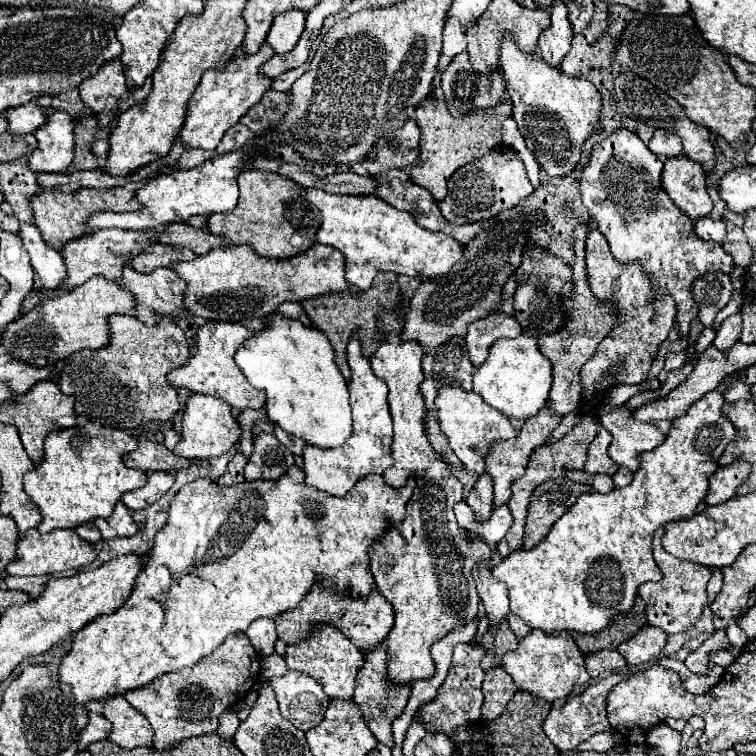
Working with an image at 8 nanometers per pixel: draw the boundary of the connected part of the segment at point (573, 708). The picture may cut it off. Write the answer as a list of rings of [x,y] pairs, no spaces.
[[[622,673],[610,675],[610,677],[606,677],[606,679],[602,679],[602,681],[594,683],[594,685],[590,685],[584,693],[580,693],[580,695],[576,695],[576,697],[570,697],[564,707],[552,709],[552,711],[548,713],[548,717],[546,717],[544,723],[542,723],[542,729],[544,729],[544,733],[548,735],[548,739],[556,745],[558,751],[574,749],[578,743],[586,741],[586,739],[588,739],[590,735],[594,735],[594,733],[610,732],[612,734],[618,734],[608,722],[606,695],[608,695],[608,691],[610,691],[616,683],[620,683],[620,681],[626,679],[626,677],[628,677],[628,675],[622,675]]]

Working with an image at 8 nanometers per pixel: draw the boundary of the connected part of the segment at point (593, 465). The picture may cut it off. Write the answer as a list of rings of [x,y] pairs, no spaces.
[[[600,427],[594,443],[588,447],[588,459],[584,463],[586,473],[606,473],[606,475],[616,473],[618,467],[608,457],[608,443],[610,441],[612,441],[612,435],[608,435],[608,431],[604,427]]]

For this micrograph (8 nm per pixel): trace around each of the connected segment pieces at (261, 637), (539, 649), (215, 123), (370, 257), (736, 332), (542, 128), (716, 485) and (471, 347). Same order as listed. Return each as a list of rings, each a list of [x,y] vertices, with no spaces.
[[[256,619],[256,623],[252,623],[252,627],[248,627],[246,635],[260,655],[274,653],[274,641],[278,639],[276,629],[274,629],[274,619]]]
[[[532,629],[514,651],[508,651],[502,659],[502,669],[512,677],[512,681],[524,691],[554,701],[560,697],[568,697],[576,685],[584,685],[590,681],[590,675],[584,667],[584,655],[576,647],[570,633],[544,633],[540,629]]]
[[[264,43],[256,55],[242,55],[242,51],[238,51],[224,69],[210,69],[204,73],[196,93],[188,101],[186,123],[178,135],[178,141],[184,145],[184,149],[216,149],[222,135],[230,127],[234,127],[248,113],[248,109],[256,105],[262,99],[262,95],[270,89],[272,79],[262,77],[260,67],[272,55],[272,47]]]
[[[310,187],[306,189],[306,199],[312,201],[322,213],[322,227],[316,235],[318,243],[332,245],[346,255],[346,279],[360,291],[366,291],[372,285],[372,279],[382,271],[432,281],[446,275],[452,265],[462,259],[464,247],[450,235],[440,231],[432,233],[420,227],[412,213],[394,209],[376,195],[332,195]]]
[[[740,313],[728,317],[722,327],[718,329],[716,333],[716,339],[714,339],[714,347],[718,351],[728,351],[738,339],[740,339],[740,331],[742,331],[742,319],[740,319]]]
[[[504,35],[500,45],[500,67],[506,89],[520,111],[512,117],[526,141],[526,147],[550,177],[570,175],[580,161],[584,141],[602,131],[602,95],[590,81],[572,79],[556,71],[536,53],[522,53],[508,35]]]
[[[738,461],[730,467],[720,467],[718,471],[714,471],[708,477],[710,487],[704,497],[704,503],[706,505],[720,505],[720,503],[732,499],[736,493],[736,487],[740,487],[740,483],[746,481],[748,471],[750,471],[750,467],[744,461]]]
[[[494,311],[484,319],[474,321],[472,325],[468,325],[468,335],[464,337],[472,365],[480,367],[486,361],[492,343],[496,343],[502,337],[508,339],[518,337],[520,333],[522,327],[518,325],[518,321],[512,315],[506,315],[502,311]]]

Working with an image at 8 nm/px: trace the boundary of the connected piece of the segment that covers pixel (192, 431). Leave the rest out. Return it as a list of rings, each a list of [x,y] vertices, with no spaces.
[[[192,393],[182,413],[182,441],[176,447],[176,455],[186,459],[210,459],[228,453],[242,439],[242,427],[234,409],[218,397]]]

